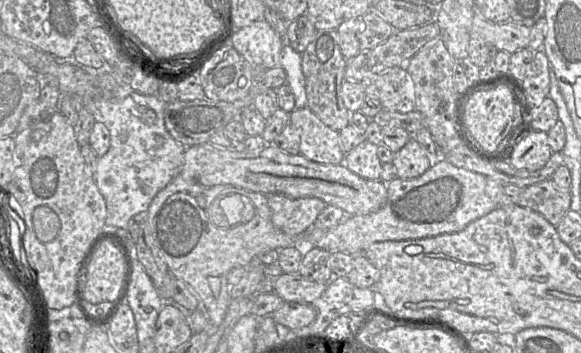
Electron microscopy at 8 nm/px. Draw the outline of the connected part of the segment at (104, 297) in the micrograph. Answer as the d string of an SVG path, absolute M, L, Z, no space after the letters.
M104 241L82 272L83 296L91 303L124 298L131 258L115 243Z

